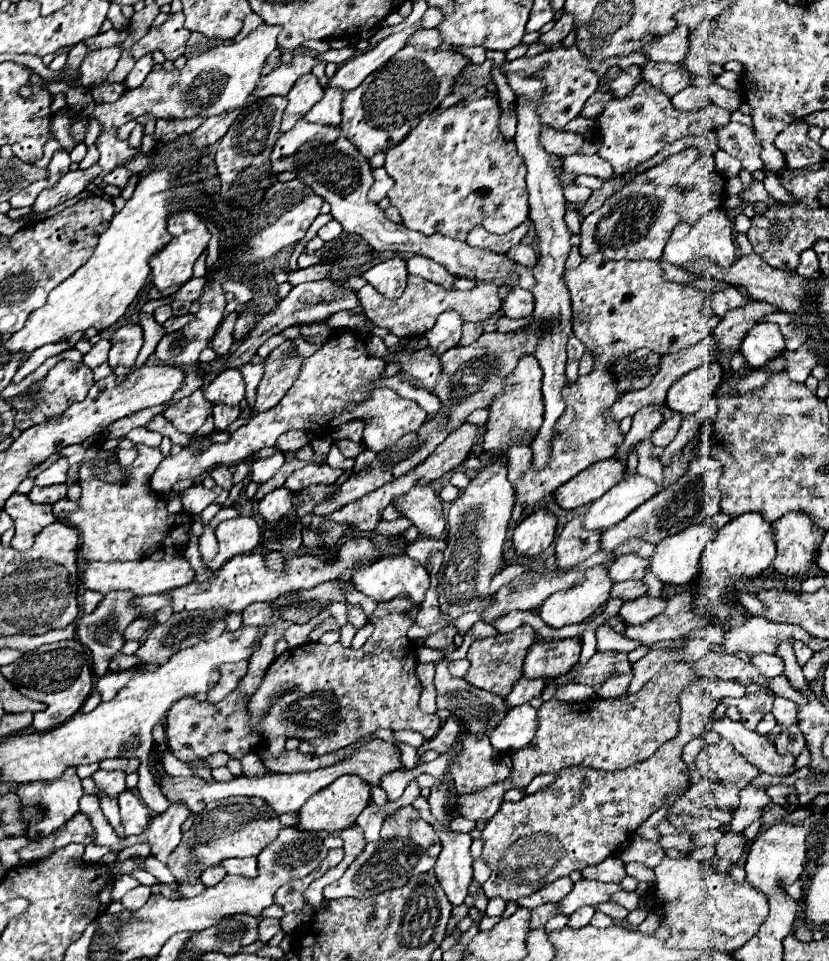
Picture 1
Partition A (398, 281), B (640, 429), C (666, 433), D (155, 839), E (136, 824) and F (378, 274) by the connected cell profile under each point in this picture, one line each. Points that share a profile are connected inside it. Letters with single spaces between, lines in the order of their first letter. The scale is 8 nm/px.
A F
B
C
D
E

